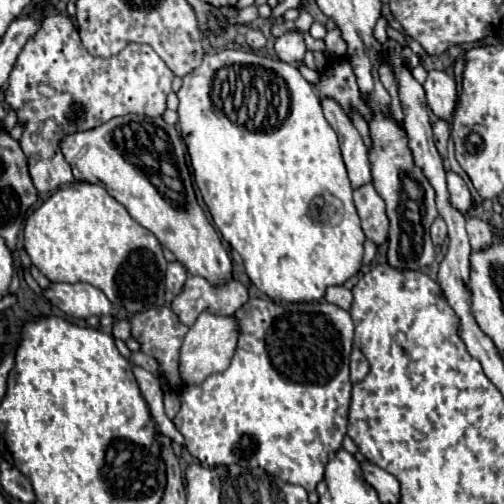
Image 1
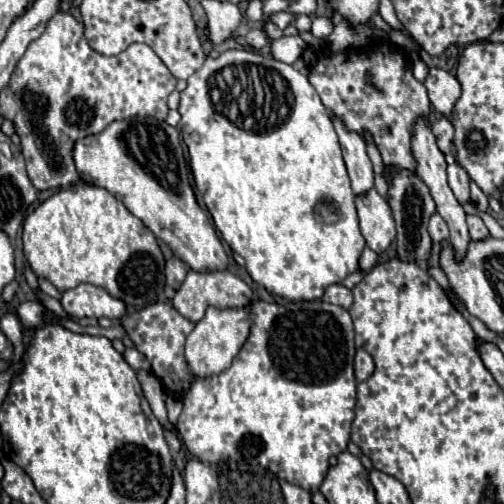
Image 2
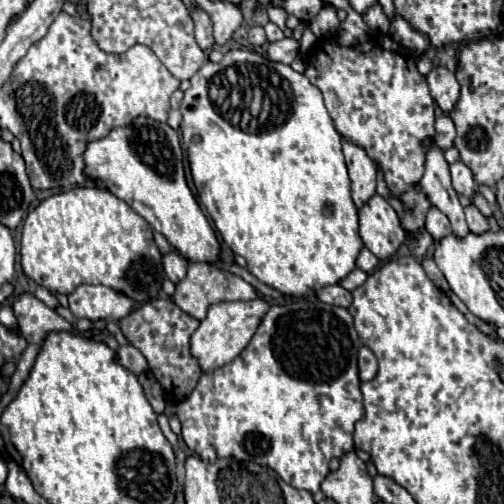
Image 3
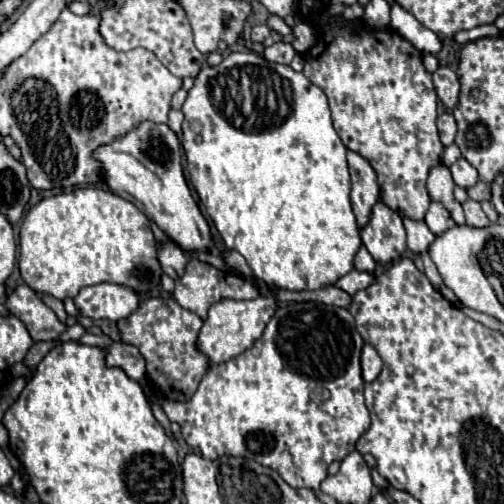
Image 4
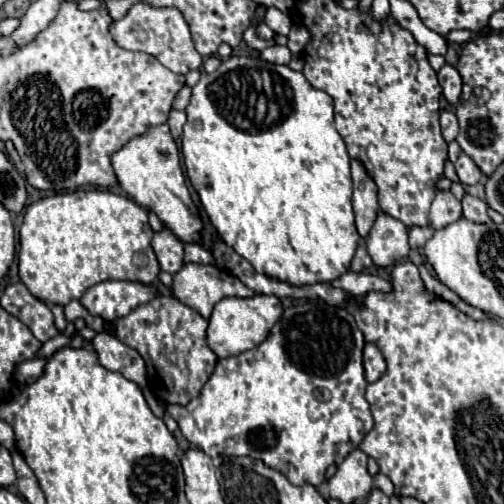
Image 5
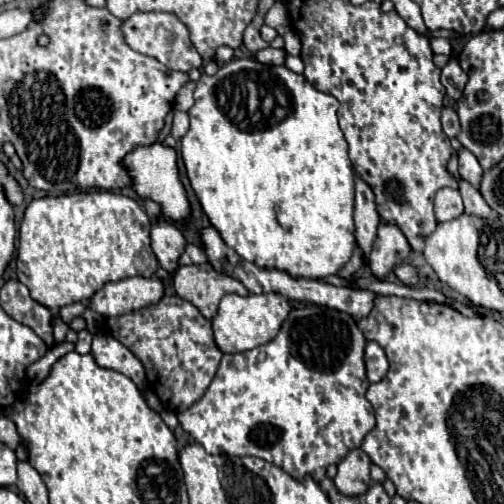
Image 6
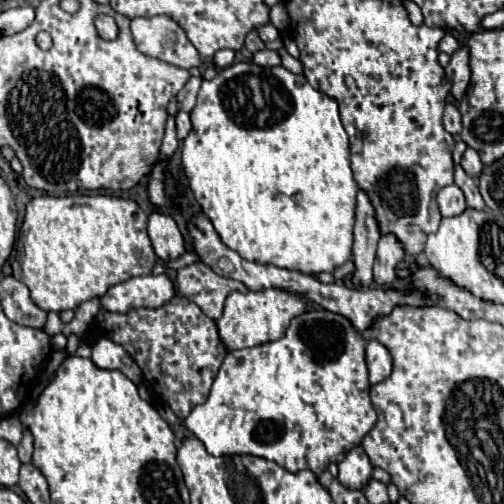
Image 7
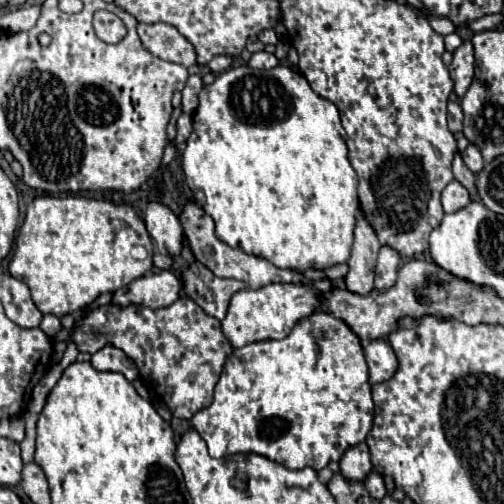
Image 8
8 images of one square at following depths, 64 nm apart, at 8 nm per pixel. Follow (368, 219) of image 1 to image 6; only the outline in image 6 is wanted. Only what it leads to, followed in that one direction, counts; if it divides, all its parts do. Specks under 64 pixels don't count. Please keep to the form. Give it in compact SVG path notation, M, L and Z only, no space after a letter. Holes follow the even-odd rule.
M380 222L376 240L370 252L370 270L374 276L384 278L396 264L402 262L402 258L408 258L412 252L406 236L396 228L396 224L384 224Z

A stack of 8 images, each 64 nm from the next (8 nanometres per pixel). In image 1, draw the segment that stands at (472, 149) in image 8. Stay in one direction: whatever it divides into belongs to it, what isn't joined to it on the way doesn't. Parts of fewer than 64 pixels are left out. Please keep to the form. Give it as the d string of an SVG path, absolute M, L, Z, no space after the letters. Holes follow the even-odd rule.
M448 172L448 192L450 192L450 204L458 210L458 212L462 212L464 216L468 214L468 210L472 208L472 194L470 194L470 190L468 190L468 186L466 186L466 182L458 176L458 174L454 174L454 172Z

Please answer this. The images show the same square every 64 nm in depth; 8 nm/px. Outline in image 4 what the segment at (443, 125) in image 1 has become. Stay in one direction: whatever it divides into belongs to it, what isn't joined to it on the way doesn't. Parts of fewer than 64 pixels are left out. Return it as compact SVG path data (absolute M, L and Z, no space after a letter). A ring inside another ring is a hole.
M450 112L440 114L436 126L438 126L438 132L440 132L442 146L450 146L456 138L456 120L454 120L454 116Z

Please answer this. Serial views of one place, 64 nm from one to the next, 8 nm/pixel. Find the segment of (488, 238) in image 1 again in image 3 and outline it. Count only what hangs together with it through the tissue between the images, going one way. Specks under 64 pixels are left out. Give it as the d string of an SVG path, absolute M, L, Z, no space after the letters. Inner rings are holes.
M470 204L470 206L466 208L466 222L468 222L468 228L470 228L472 234L482 234L482 232L488 230L486 218L478 212L478 208L476 208L474 204Z

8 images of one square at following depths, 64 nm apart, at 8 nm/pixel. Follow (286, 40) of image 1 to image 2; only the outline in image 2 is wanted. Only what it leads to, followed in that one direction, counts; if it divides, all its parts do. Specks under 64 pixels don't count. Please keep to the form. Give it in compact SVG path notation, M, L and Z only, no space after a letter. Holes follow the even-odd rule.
M282 36L272 42L272 56L286 64L294 64L304 50L306 42L300 36Z

